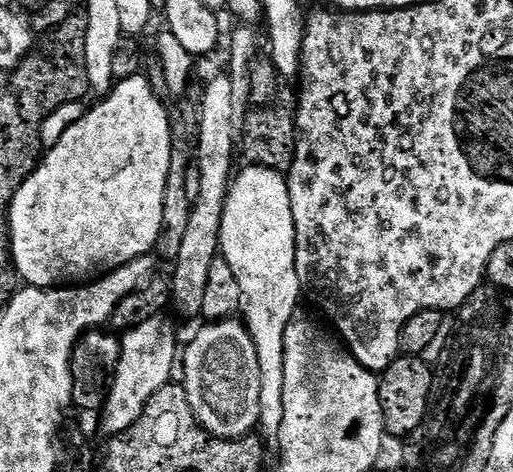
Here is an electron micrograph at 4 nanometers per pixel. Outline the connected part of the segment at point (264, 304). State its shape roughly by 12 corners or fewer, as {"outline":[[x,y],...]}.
{"outline":[[286,174],[229,186],[220,256],[259,355],[260,432],[280,438],[283,335],[303,297]]}

